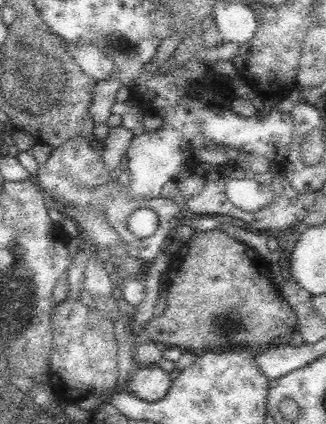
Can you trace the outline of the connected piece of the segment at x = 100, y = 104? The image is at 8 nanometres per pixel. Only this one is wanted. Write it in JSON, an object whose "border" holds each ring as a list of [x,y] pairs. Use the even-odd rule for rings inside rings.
{"border":[[[113,74],[105,80],[98,80],[93,86],[93,102],[90,102],[89,114],[95,126],[105,123],[111,115],[112,106],[117,102],[117,90],[124,86],[123,81]]]}

